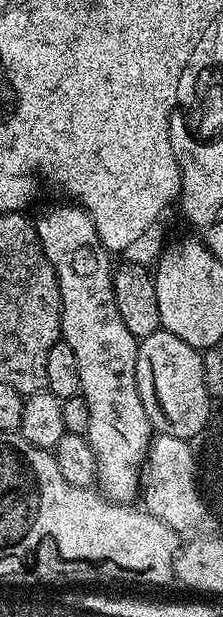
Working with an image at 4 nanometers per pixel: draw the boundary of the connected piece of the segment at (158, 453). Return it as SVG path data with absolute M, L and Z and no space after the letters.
M158 434L151 441L146 452L144 477L140 482L140 498L147 514L168 524L173 530L176 526L191 526L197 518L202 517L202 507L199 506L197 494L194 494L194 484L197 481L194 472L194 450L185 438Z

